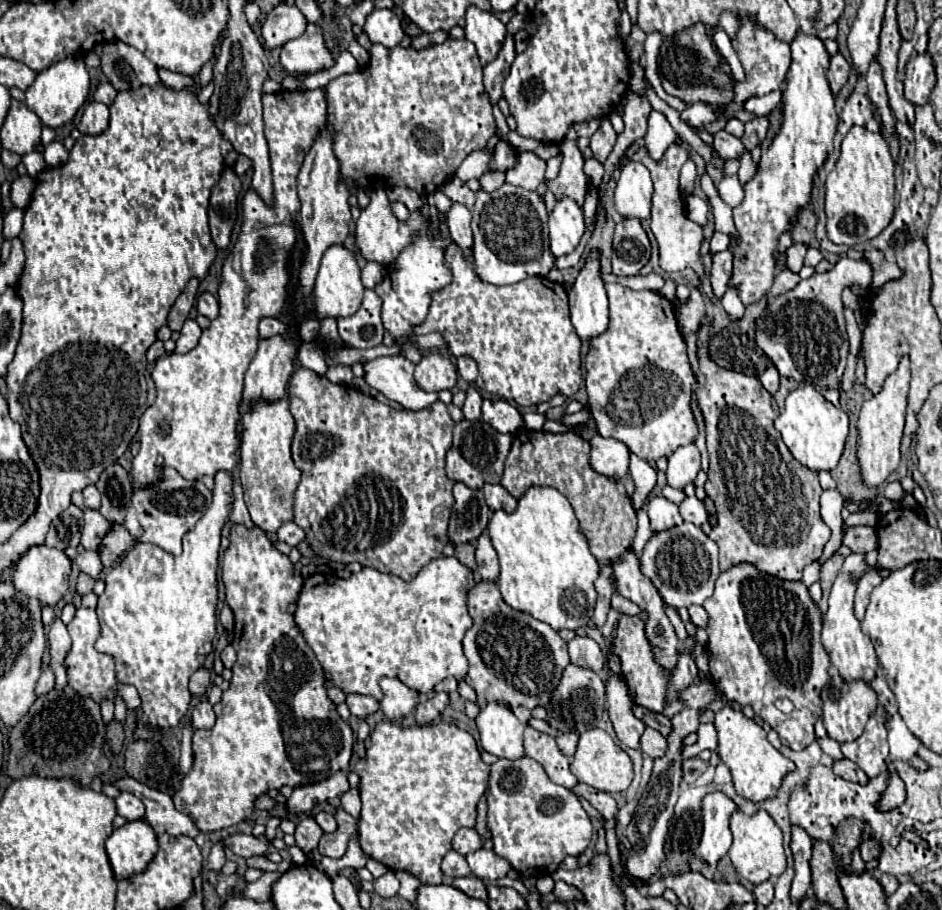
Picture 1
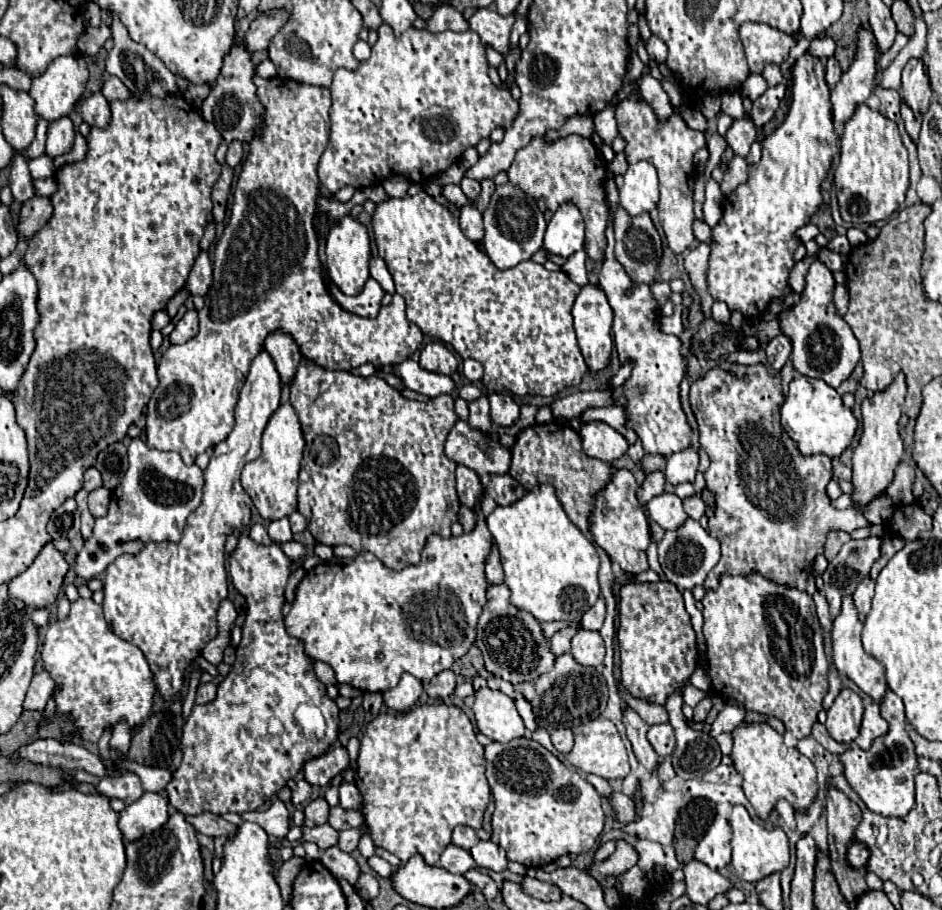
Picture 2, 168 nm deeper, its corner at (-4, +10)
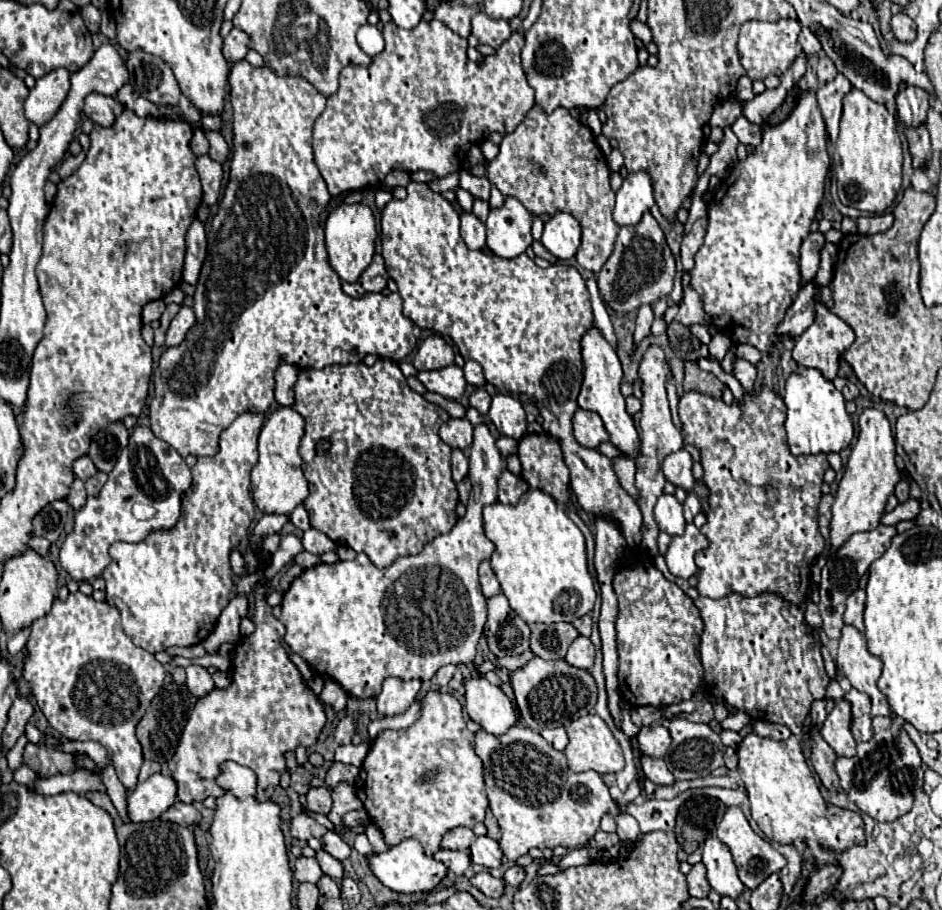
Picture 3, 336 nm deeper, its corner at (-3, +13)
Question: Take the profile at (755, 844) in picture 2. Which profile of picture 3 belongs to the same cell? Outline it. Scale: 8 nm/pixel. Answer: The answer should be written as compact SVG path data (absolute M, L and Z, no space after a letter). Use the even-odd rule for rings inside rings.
M729 807L727 813L723 815L719 827L717 827L717 839L729 847L733 863L737 865L739 871L739 879L743 881L743 885L747 889L755 889L757 885L761 885L761 881L765 881L769 875L781 871L785 867L785 857L765 839L761 839L749 825L747 817L743 815L743 811L739 807Z

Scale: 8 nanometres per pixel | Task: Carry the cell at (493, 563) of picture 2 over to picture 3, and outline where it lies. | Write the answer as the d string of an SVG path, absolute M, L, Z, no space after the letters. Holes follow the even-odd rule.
M483 561L483 563L479 565L479 583L481 583L483 595L485 595L487 599L493 597L493 595L497 595L497 593L501 591L501 585L499 585L499 581L497 581L497 577L495 577L495 573L493 573L493 569L491 569L491 565L489 565L489 561Z

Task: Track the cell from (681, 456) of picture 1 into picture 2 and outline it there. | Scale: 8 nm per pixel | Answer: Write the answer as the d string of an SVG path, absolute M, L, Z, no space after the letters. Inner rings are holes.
M686 448L670 456L664 476L670 484L676 486L682 482L694 482L696 470L698 470L698 452L694 448Z

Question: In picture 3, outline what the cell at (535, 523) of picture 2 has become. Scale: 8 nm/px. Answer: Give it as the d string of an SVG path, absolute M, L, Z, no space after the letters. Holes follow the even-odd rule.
M531 489L525 497L519 499L517 505L503 505L493 503L483 509L485 533L495 543L497 551L491 555L491 567L501 583L501 591L507 595L511 609L525 621L525 623L573 623L575 619L587 615L595 605L595 587L593 579L587 571L587 557L585 557L585 539L575 523L565 515L565 511L555 503L553 497L539 489Z

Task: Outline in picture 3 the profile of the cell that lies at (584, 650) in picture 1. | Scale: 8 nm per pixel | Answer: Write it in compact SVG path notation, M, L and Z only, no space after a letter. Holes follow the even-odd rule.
M577 637L571 643L565 661L569 665L573 665L573 667L579 667L579 669L589 671L591 665L593 665L593 657L595 657L595 647L593 647L591 639L589 637Z

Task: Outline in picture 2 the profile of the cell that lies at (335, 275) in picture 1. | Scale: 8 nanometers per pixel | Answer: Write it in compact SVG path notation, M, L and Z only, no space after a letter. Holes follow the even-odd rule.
M346 216L340 224L334 224L330 228L330 234L326 238L326 270L330 280L346 296L358 296L358 292L362 292L366 280L370 278L368 260L370 260L370 238L366 228L358 220Z

